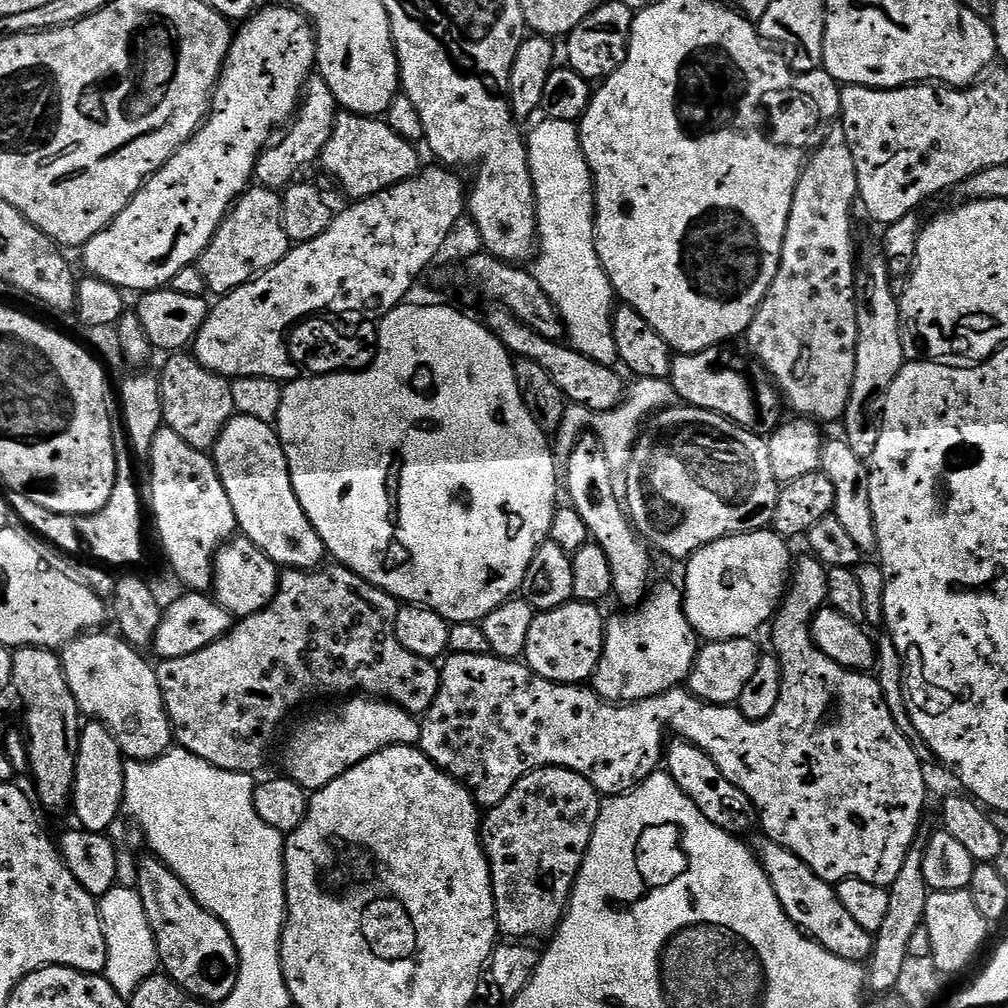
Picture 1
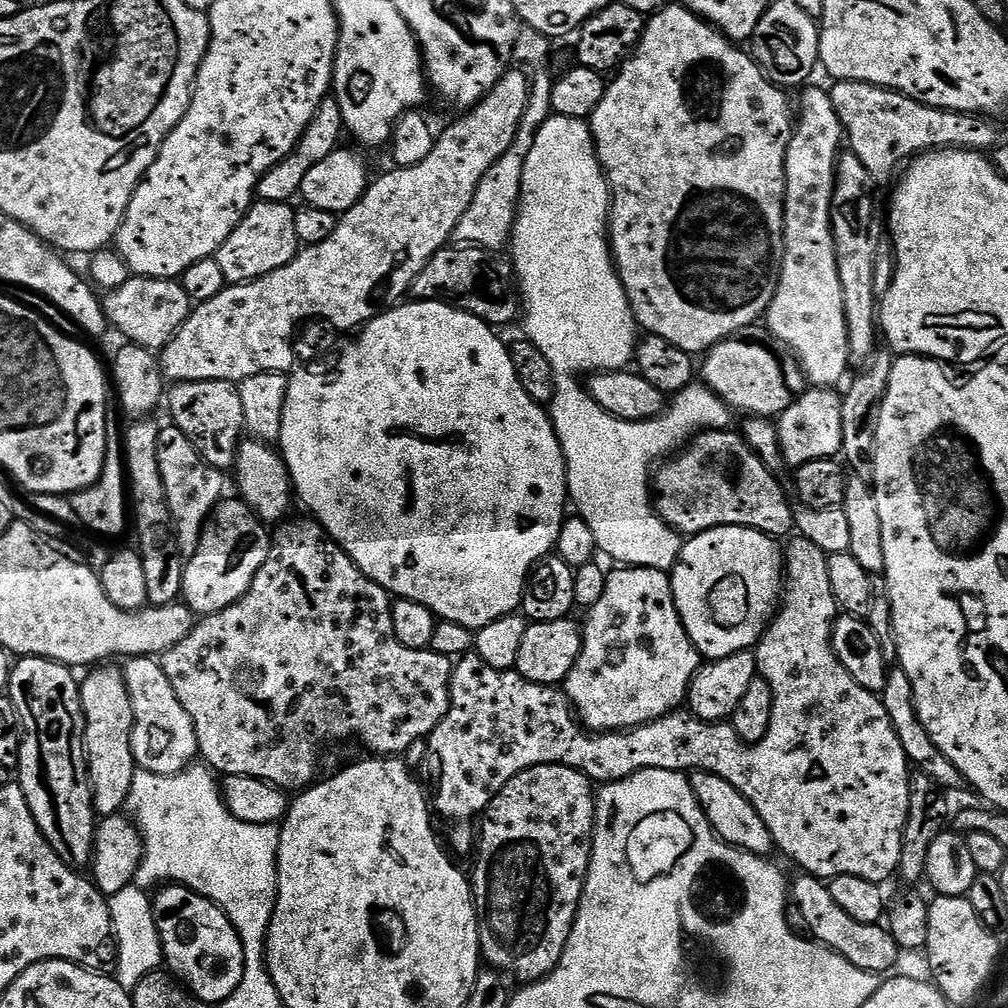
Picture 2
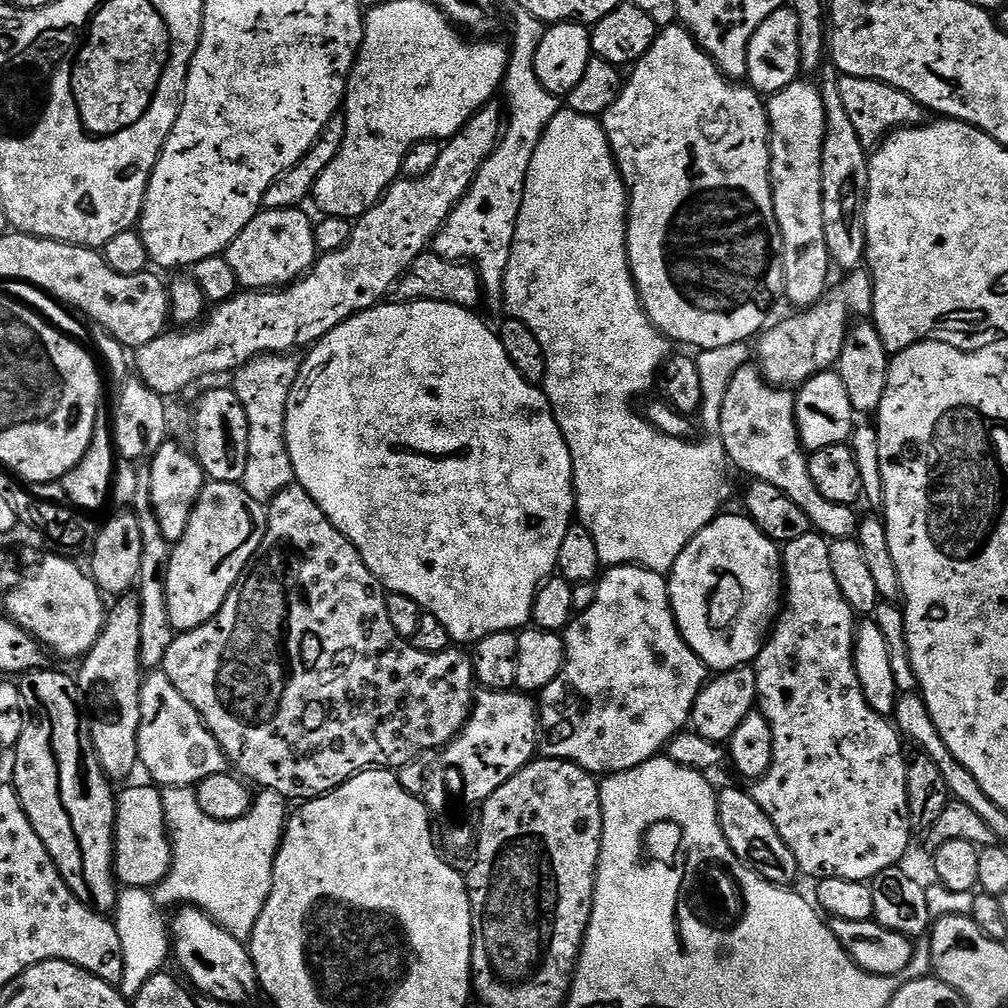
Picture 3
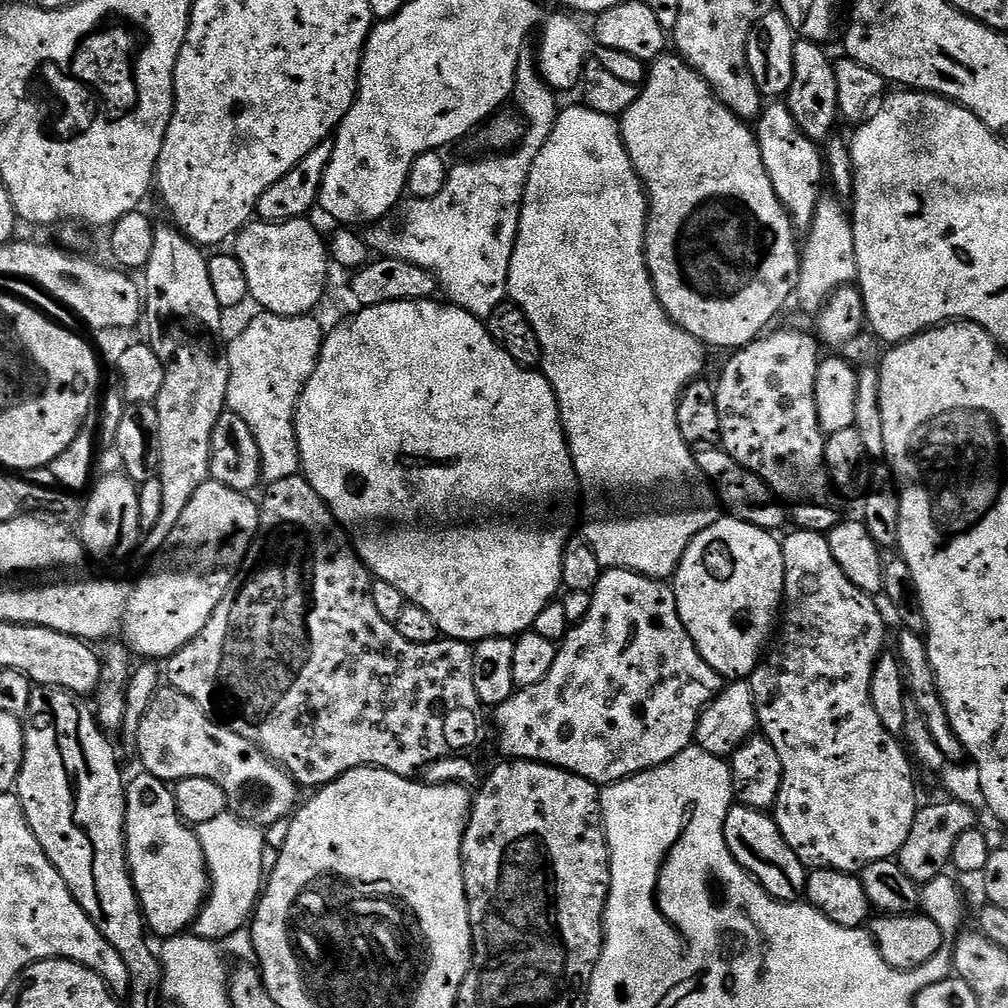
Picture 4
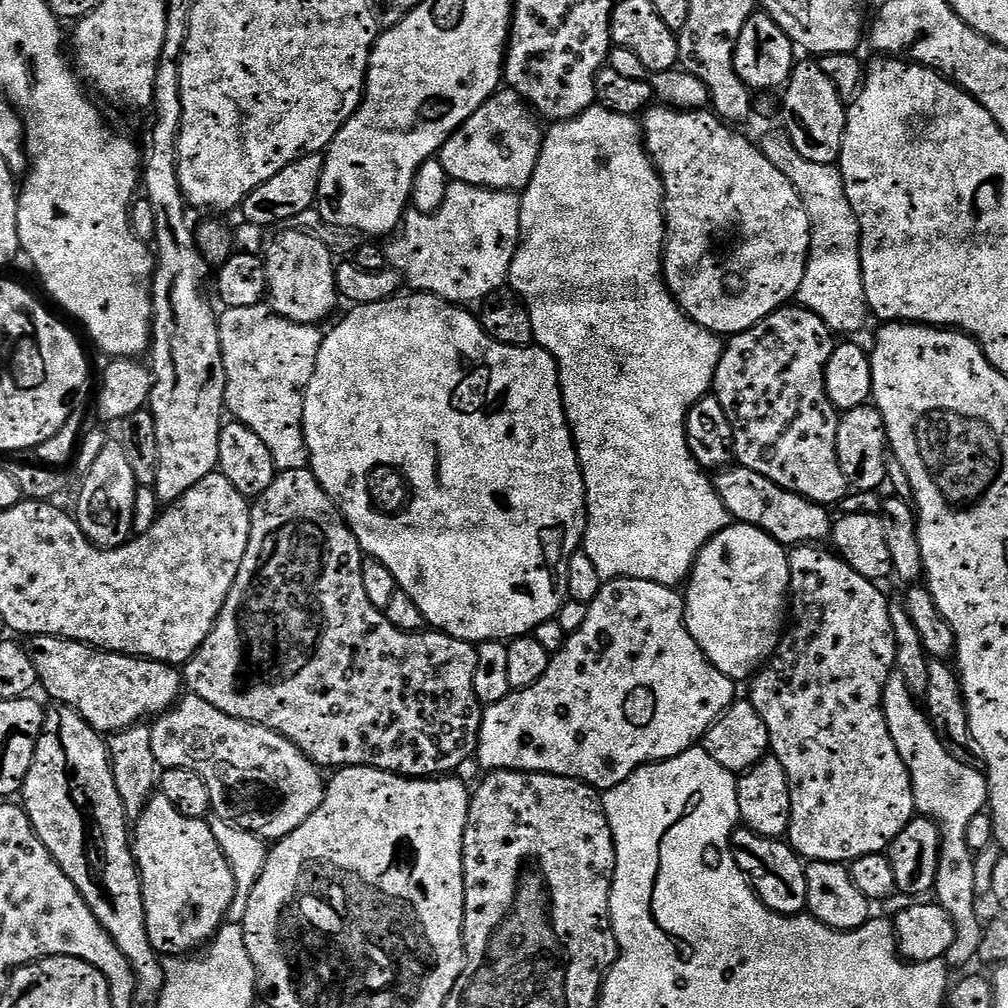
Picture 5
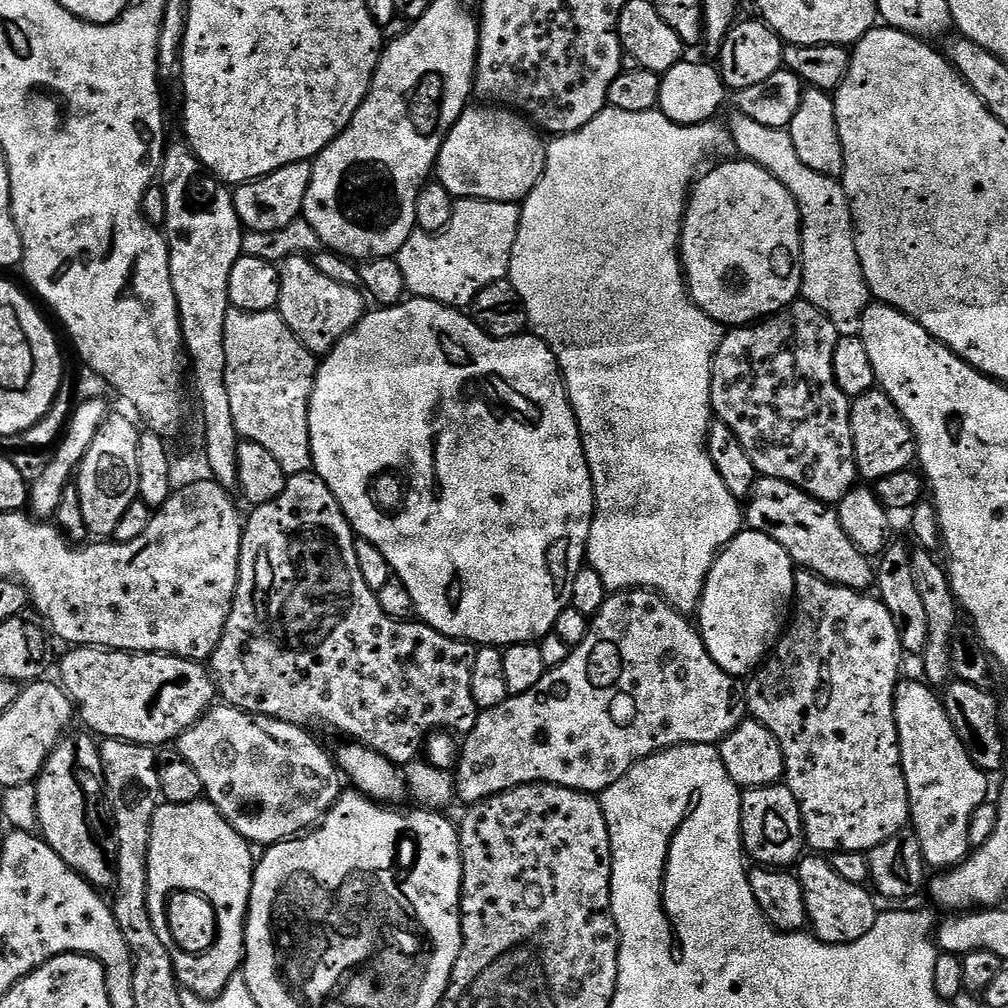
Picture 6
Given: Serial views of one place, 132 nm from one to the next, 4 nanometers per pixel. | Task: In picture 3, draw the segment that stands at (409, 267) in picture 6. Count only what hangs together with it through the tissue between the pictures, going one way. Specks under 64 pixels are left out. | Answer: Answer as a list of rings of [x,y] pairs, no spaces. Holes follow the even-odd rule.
[[[516,8],[513,13],[512,44],[502,85],[506,127],[499,144],[478,170],[470,190],[456,203],[430,245],[431,251],[437,252],[444,260],[471,262],[480,273],[483,299],[497,309],[504,302],[506,266],[510,262],[518,210],[522,210],[526,174],[530,170],[534,150],[538,150],[538,142],[542,142],[542,134],[546,134],[546,126],[550,126],[550,122],[554,122],[554,114],[562,110],[561,97],[550,94],[535,74],[534,60],[546,29],[544,21],[521,8]]]

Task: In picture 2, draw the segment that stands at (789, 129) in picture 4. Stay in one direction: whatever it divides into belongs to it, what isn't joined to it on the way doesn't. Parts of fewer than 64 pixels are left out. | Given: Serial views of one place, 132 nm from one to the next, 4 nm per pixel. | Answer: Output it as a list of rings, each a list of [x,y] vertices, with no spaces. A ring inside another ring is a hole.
[[[805,87],[799,93],[798,119],[786,150],[784,261],[780,264],[776,293],[766,313],[766,327],[799,360],[809,385],[835,389],[836,383],[850,372],[846,310],[842,306],[842,282],[838,279],[832,233],[836,162],[846,137],[838,110],[834,110],[831,91],[827,87],[812,87]]]

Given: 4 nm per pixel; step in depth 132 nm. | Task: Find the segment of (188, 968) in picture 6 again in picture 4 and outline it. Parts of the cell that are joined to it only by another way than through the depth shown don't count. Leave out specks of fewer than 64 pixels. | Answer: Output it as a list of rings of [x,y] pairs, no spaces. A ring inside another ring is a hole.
[[[141,771],[140,776],[136,776],[127,781],[126,791],[124,793],[124,801],[126,802],[126,814],[124,815],[124,847],[128,854],[128,871],[132,874],[132,884],[136,887],[136,896],[140,899],[140,906],[146,921],[146,928],[153,937],[163,936],[169,938],[171,936],[179,936],[185,930],[191,929],[196,923],[196,917],[199,915],[205,900],[210,891],[209,872],[207,860],[204,857],[202,846],[200,845],[197,833],[193,831],[189,825],[178,814],[176,809],[176,793],[165,781],[154,778],[149,772]]]

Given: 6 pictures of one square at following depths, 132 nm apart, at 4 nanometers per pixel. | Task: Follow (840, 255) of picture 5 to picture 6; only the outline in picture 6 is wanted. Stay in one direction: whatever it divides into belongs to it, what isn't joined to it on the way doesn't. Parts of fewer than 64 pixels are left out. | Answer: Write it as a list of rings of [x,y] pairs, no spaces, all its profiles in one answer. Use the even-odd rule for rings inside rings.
[[[738,111],[731,115],[726,127],[734,138],[737,153],[774,174],[774,178],[790,190],[800,211],[800,296],[834,322],[837,337],[859,336],[860,316],[869,306],[870,293],[856,253],[856,229],[852,227],[852,211],[843,183],[837,177],[810,170],[810,166],[798,158],[794,138],[790,138],[787,130],[762,126],[762,122],[754,122],[754,118]]]

